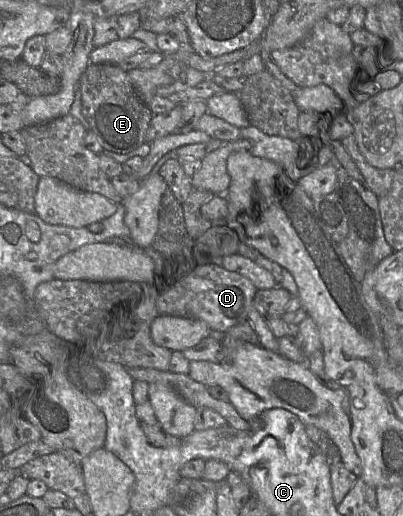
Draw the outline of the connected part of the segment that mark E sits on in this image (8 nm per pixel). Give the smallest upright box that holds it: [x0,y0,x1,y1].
[79,63,153,154]

